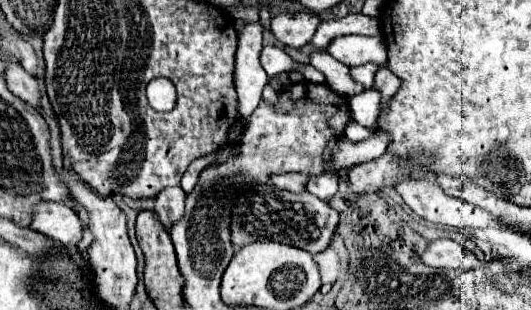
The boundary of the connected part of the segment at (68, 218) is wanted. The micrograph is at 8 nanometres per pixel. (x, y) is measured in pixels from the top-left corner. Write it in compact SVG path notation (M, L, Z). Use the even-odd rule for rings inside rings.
M38 202L32 210L30 228L64 244L76 244L82 238L82 224L76 212L60 202Z

